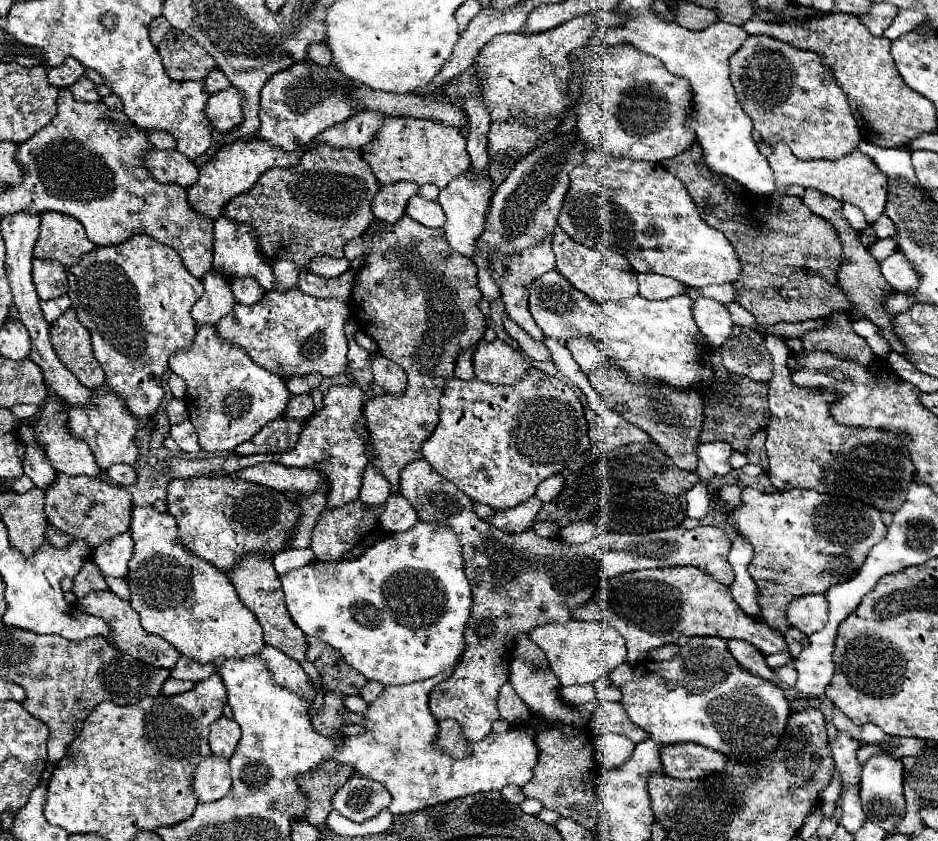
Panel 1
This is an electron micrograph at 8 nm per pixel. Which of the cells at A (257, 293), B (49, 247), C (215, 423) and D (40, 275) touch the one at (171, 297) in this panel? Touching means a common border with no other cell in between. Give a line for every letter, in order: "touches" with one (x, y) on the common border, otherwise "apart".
A: apart
B: touches (82, 257)
C: touches (182, 349)
D: touches (67, 281)

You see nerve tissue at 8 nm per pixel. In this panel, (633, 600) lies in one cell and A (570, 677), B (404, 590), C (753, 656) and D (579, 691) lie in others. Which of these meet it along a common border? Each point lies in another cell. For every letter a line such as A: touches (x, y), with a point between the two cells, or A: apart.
A: touches (612, 627)
B: apart
C: touches (749, 642)
D: apart

